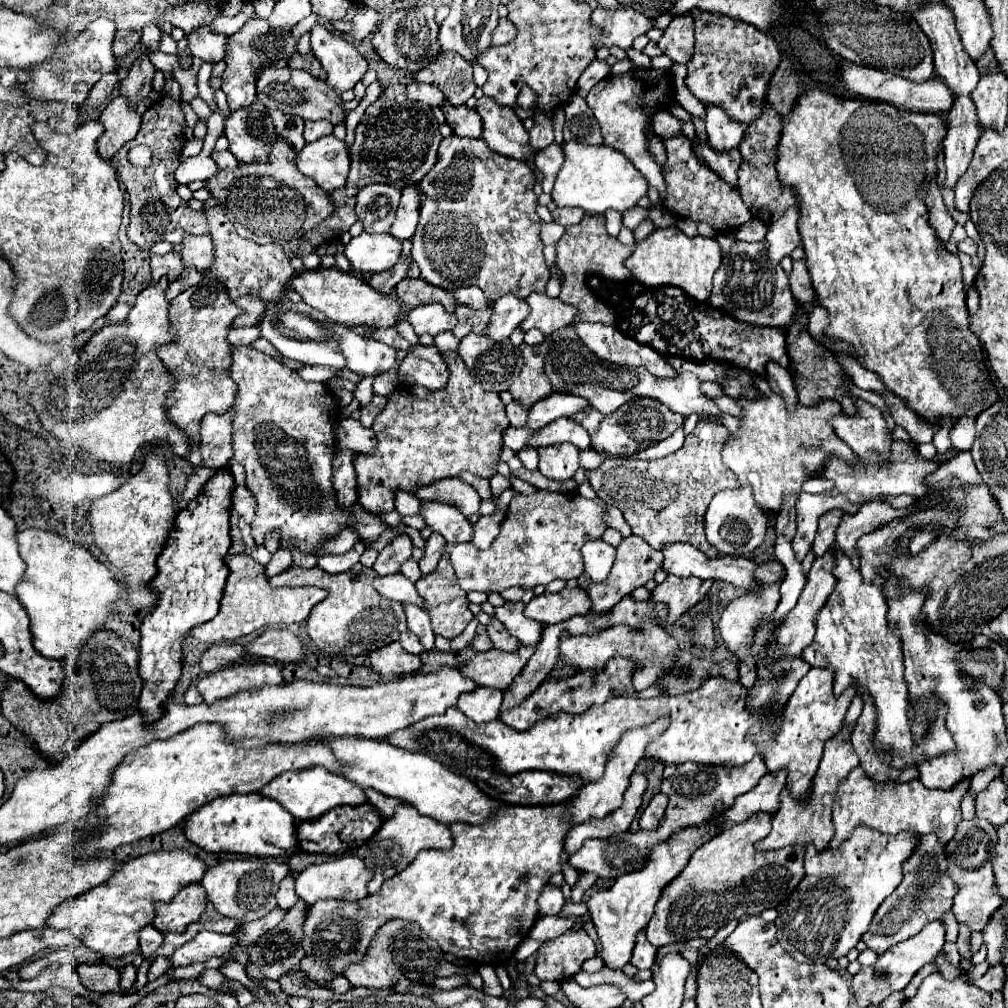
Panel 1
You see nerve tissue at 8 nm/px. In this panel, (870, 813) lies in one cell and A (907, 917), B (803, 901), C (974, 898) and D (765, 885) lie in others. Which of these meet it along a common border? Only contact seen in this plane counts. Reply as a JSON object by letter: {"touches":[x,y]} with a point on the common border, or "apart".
{"A":{"touches":[935,836]},"B":{"touches":[874,829]},"C":{"touches":[954,832]},"D":"apart"}

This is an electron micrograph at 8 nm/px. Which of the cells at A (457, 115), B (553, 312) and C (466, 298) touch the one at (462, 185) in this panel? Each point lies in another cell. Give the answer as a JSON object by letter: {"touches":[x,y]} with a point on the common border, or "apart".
{"A":{"touches":[465,136]},"B":{"touches":[534,292]},"C":{"touches":[472,285]}}

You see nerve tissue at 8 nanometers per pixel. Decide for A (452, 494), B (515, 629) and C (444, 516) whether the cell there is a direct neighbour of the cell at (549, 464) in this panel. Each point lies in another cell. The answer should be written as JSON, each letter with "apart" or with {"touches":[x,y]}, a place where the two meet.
{"A":"apart","B":"apart","C":"apart"}

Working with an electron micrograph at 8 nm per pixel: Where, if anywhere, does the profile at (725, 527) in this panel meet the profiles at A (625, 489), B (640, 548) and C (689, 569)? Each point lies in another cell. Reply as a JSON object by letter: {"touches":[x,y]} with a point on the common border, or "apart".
{"A":{"touches":[704,516]},"B":"apart","C":{"touches":[738,555]}}

